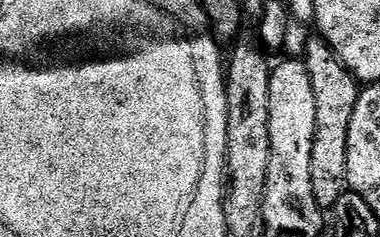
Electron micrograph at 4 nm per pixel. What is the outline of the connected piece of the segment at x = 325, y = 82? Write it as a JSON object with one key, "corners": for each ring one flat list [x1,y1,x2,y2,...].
{"corners":[[316,39,305,49,303,60,315,87,315,143,311,147,311,184,322,211,336,210,339,199,347,191,347,131,351,131,351,115,359,82,324,39]]}

